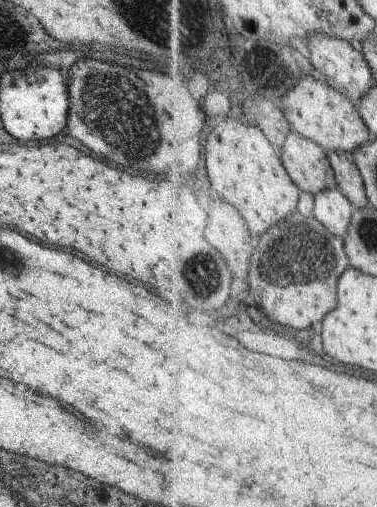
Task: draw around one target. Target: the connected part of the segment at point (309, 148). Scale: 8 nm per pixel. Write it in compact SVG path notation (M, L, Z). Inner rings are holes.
M296 130L290 131L289 134L286 134L281 156L288 174L302 191L312 193L316 196L318 192L337 186L335 170L331 165L328 152L314 139L306 138Z

